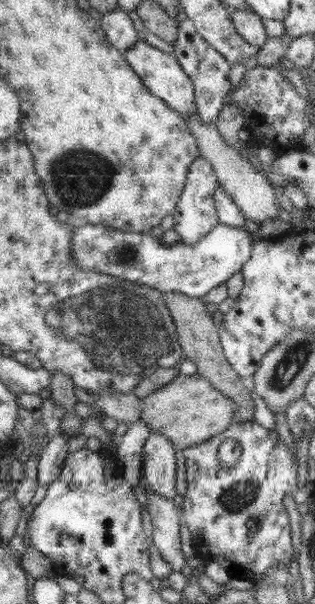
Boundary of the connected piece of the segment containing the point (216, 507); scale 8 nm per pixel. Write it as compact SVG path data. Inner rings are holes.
M254 420L251 422L232 421L231 424L222 433L210 437L203 443L195 444L192 447L186 447L186 449L182 450L182 454L184 454L185 463L184 481L186 482L186 491L184 491L182 494L182 506L180 509L182 510L184 521L186 522L186 527L190 533L191 545L196 560L202 565L207 562L219 563L222 567L227 568L230 578L235 577L238 579L251 580L254 585L258 584L258 582L263 578L263 575L265 575L267 572L267 569L270 569L276 563L289 563L290 559L292 559L292 555L294 555L294 549L290 544L288 518L286 515L286 510L284 510L284 507L282 506L282 497L284 497L286 493L294 493L297 490L297 462L295 462L294 457L288 453L288 449L286 449L286 447L280 443L280 439L278 439L277 433L275 431L271 432L268 428L262 427ZM224 439L234 439L234 441L236 441L236 445L240 447L240 457L233 467L222 466L220 461L217 459L218 446ZM248 517L254 517L254 521L260 525L258 530L254 532L248 532L248 530L246 530L245 522Z

